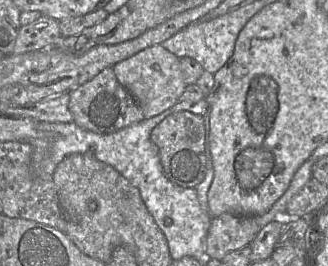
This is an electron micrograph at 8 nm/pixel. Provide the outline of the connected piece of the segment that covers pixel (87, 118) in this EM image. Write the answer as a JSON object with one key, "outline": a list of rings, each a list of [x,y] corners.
{"outline":[[[107,67],[88,82],[69,92],[69,110],[81,128],[110,134],[142,121],[143,111],[133,96],[119,83],[113,67]]]}

